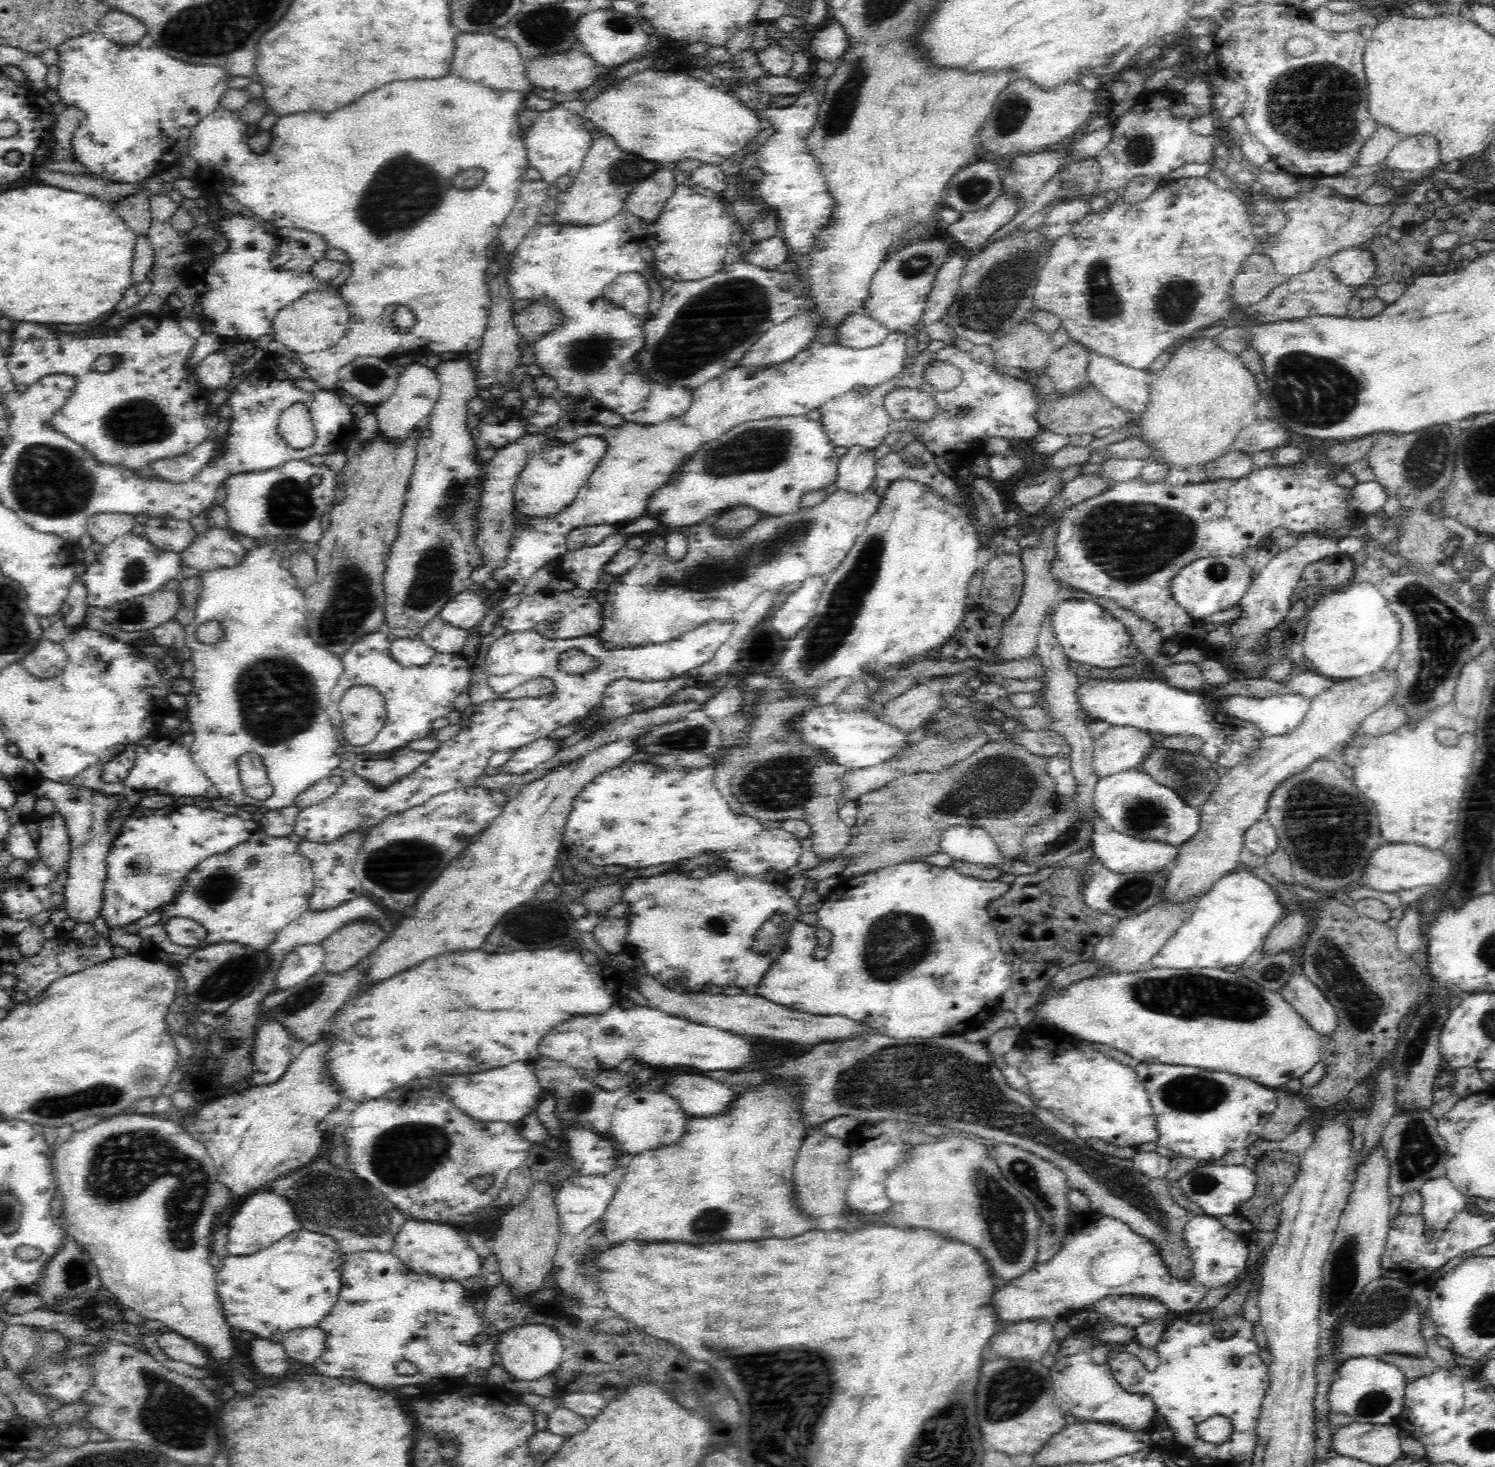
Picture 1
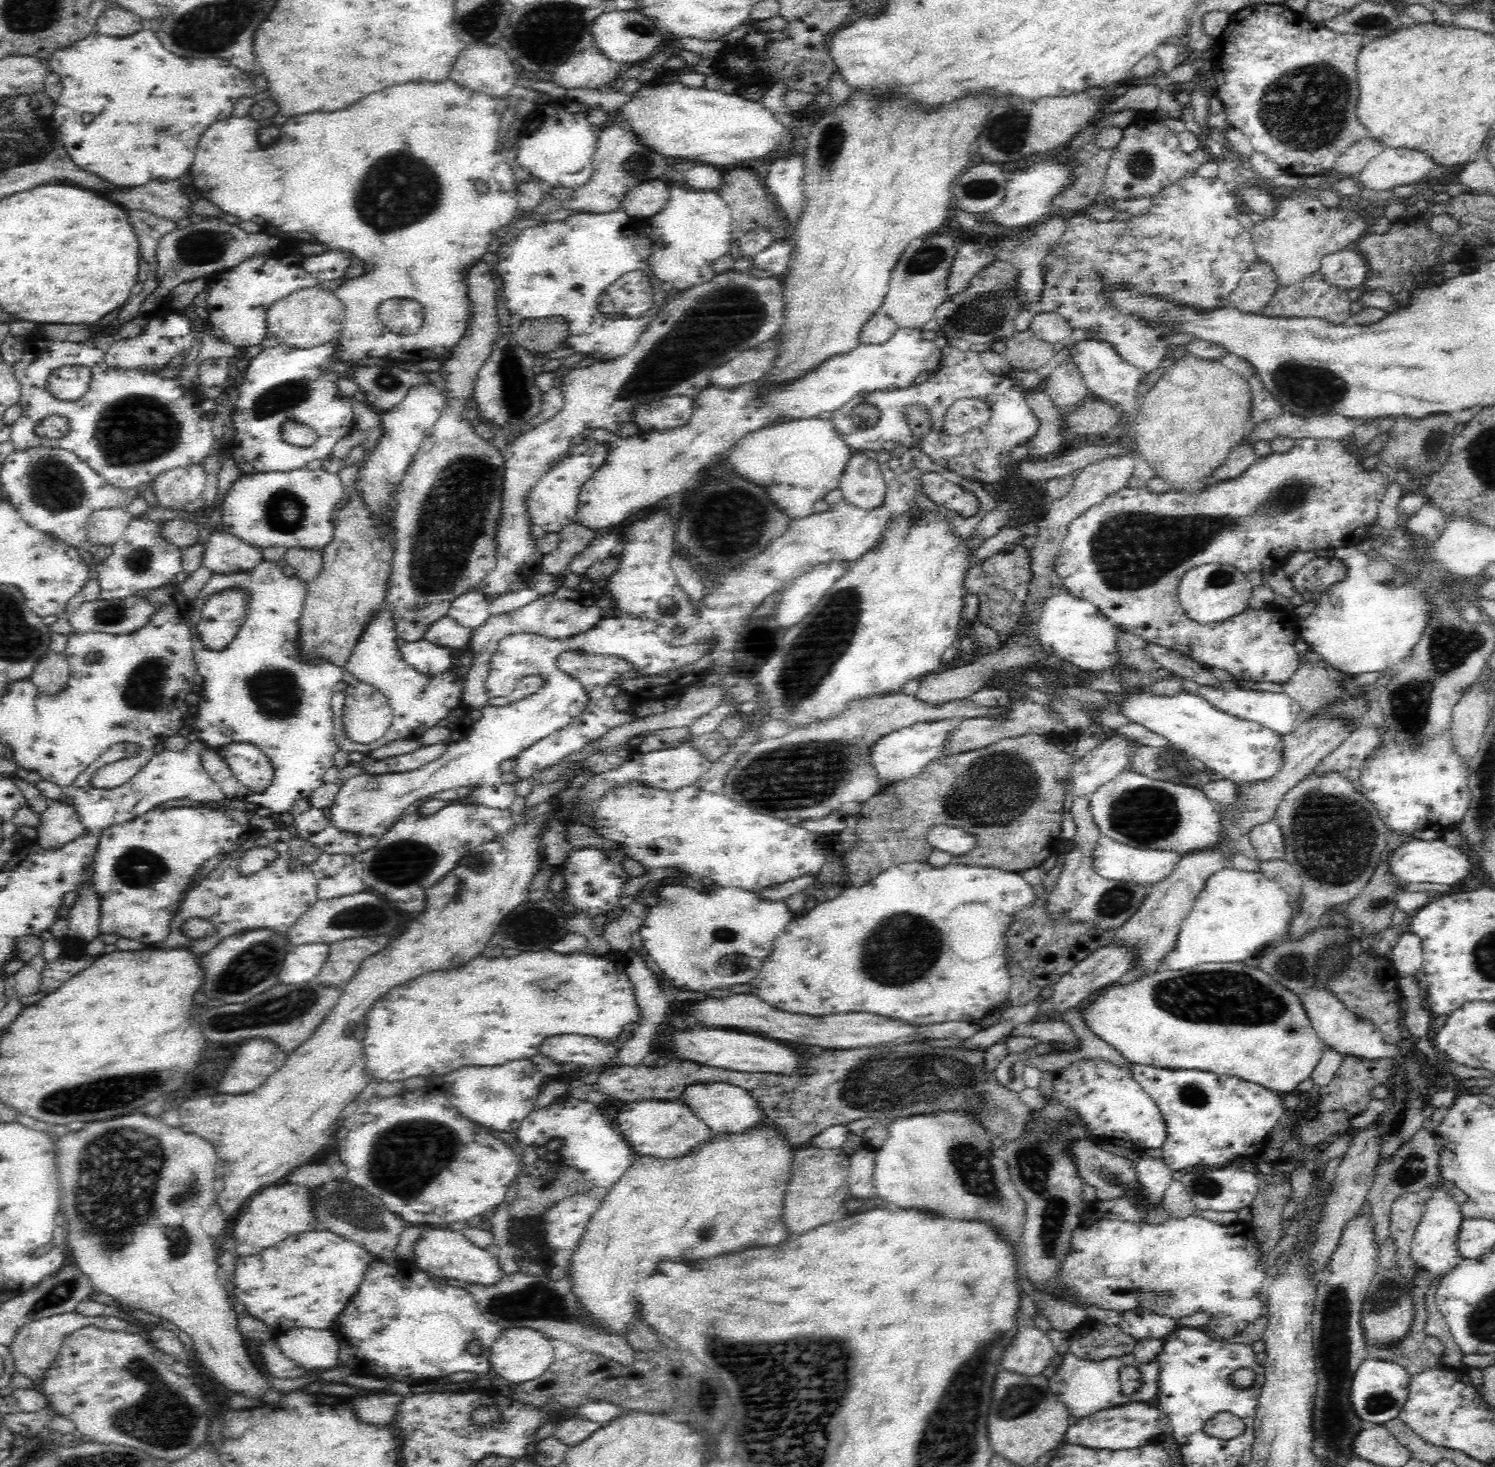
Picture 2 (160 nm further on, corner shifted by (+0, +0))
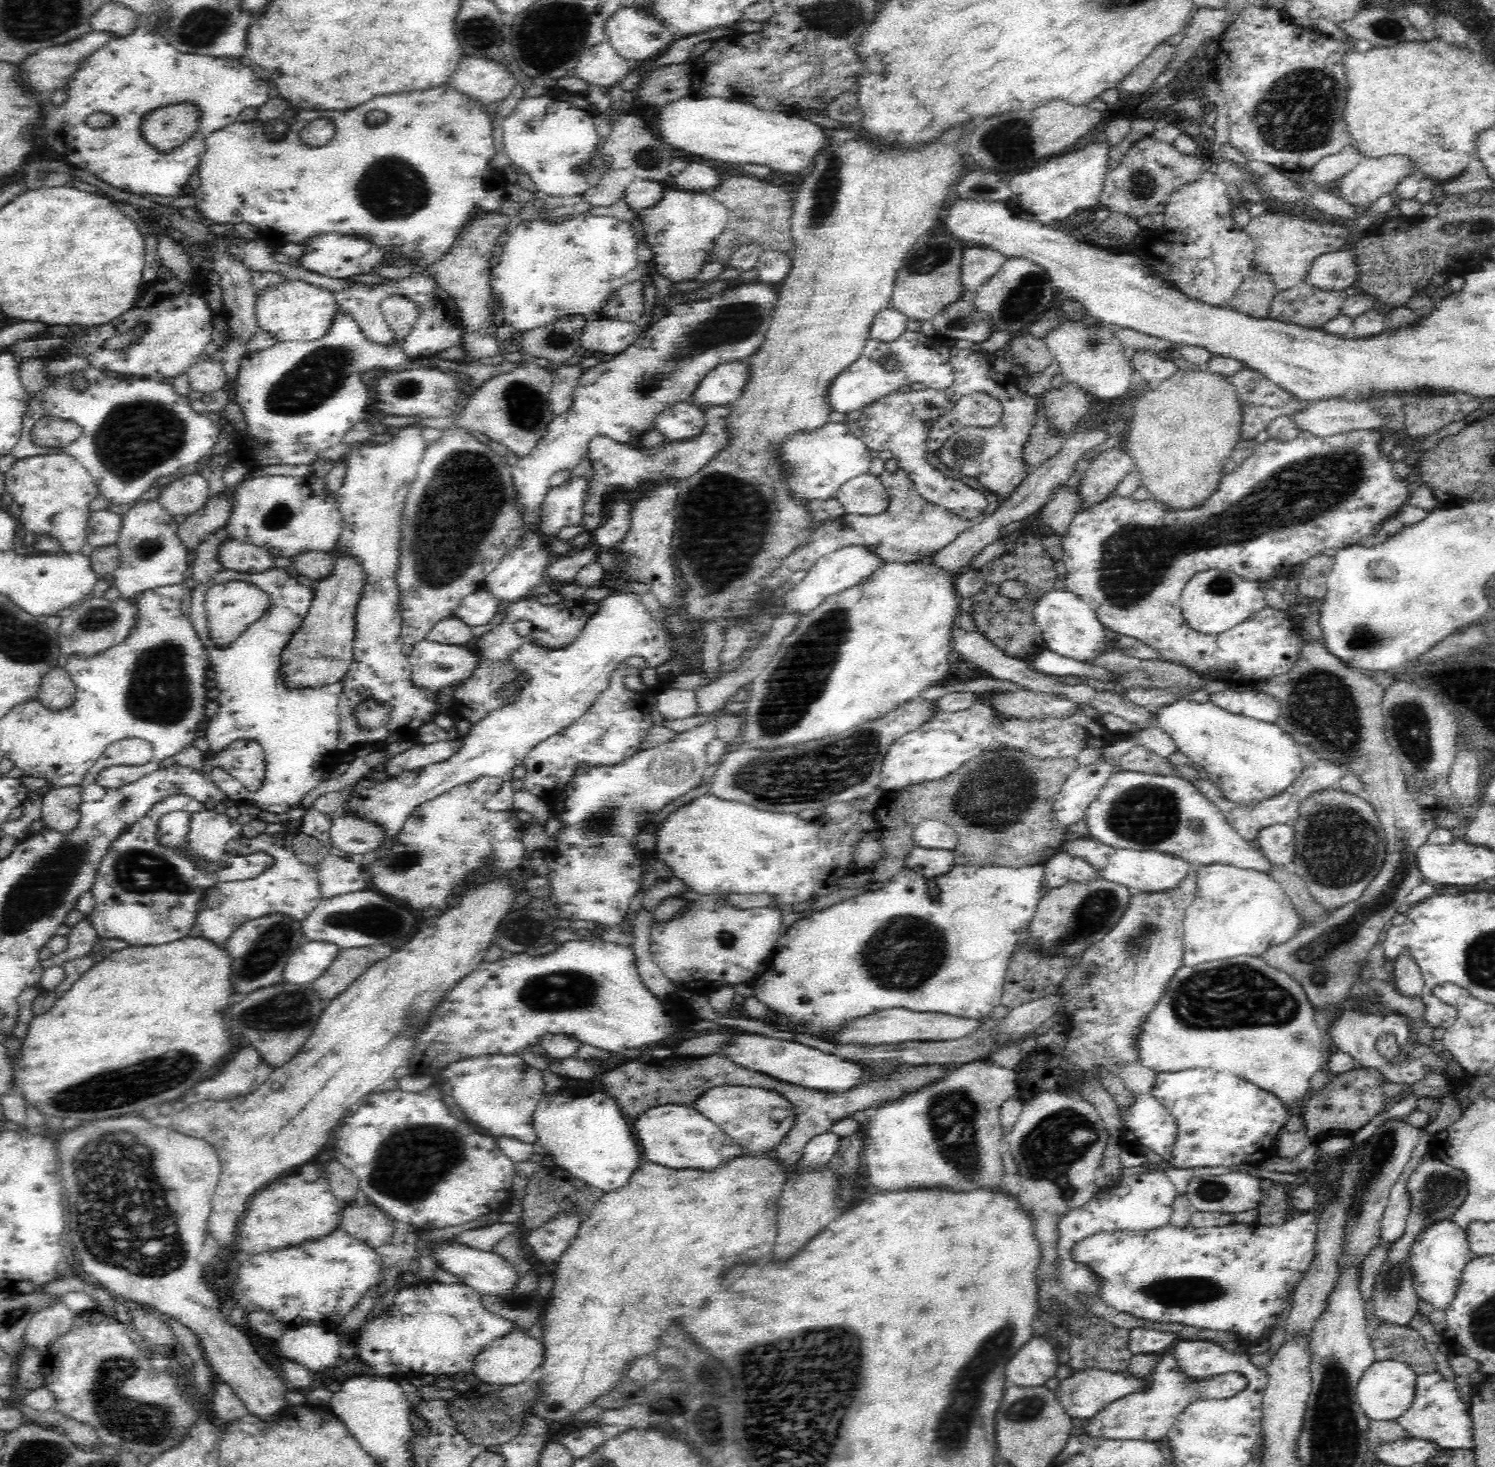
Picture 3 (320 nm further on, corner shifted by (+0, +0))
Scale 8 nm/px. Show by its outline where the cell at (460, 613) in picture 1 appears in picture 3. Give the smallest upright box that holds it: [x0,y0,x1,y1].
[454,588,500,626]

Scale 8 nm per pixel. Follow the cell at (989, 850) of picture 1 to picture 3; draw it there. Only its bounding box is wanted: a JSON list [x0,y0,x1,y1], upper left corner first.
[911,820,958,851]

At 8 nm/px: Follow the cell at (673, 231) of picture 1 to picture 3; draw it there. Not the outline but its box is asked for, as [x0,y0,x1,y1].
[639,187,729,283]

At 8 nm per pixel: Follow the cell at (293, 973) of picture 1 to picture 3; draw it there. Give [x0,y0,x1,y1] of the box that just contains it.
[282,941,339,984]

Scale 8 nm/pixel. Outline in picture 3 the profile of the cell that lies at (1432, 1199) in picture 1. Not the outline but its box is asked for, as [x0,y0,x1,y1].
[1408,1218,1474,1310]

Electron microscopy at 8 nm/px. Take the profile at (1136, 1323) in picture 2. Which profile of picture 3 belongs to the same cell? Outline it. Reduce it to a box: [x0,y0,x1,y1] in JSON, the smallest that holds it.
[1129,1325,1177,1354]

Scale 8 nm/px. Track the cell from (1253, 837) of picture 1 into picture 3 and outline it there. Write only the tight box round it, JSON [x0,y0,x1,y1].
[1257,823,1295,865]

